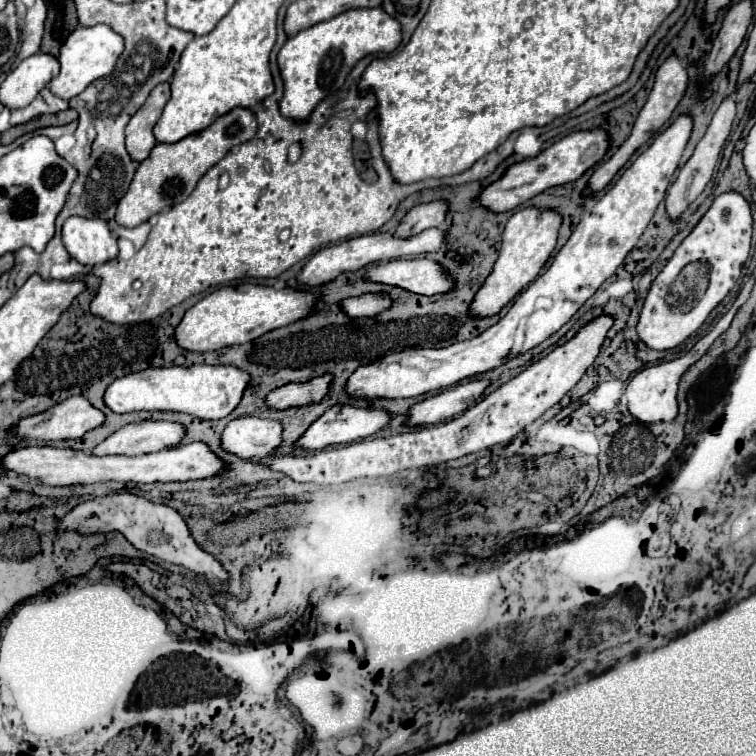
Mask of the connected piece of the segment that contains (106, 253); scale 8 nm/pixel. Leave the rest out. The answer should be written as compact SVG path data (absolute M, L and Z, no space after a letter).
M70 217L62 227L62 243L70 257L82 265L98 265L118 257L116 237L104 219Z

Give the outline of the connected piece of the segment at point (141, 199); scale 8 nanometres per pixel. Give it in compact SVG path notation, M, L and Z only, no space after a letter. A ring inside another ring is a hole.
M236 107L234 111L218 117L210 127L206 127L200 133L188 135L186 139L180 139L178 143L156 143L148 159L140 163L136 169L136 175L126 191L126 195L120 199L116 209L116 223L122 227L136 227L144 221L148 221L152 215L160 213L164 207L174 207L182 203L198 185L198 181L204 177L204 173L214 167L234 145L240 145L244 141L250 141L258 131L256 117L250 109Z

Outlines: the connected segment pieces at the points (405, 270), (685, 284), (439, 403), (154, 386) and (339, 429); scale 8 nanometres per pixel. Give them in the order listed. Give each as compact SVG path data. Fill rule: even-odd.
M398 259L372 267L366 277L370 281L392 283L420 295L436 295L452 289L452 281L430 259Z
M730 191L714 199L710 209L680 243L648 291L636 327L640 339L648 347L674 349L706 321L708 313L730 293L742 273L742 267L750 255L752 227L754 219L750 203L740 193Z
M466 381L438 395L426 397L424 401L418 401L410 407L404 423L408 427L420 427L420 425L436 425L446 419L452 419L454 415L466 411L488 385L490 381Z
M192 365L168 369L144 369L116 379L104 395L106 405L116 413L130 411L180 411L200 419L224 419L240 403L244 391L252 385L250 375L238 367L224 365Z
M334 405L330 407L322 417L318 417L294 443L298 449L308 449L308 451L320 451L330 445L344 445L352 443L358 439L364 439L368 435L374 435L376 431L384 429L390 421L390 415L380 409L360 409L360 407L350 407L350 405Z

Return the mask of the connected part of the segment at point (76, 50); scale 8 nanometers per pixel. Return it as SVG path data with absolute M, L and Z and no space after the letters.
M92 25L92 27L76 27L66 41L60 47L58 61L60 61L60 73L50 81L50 91L62 99L72 99L78 93L82 93L92 81L112 73L116 59L124 51L124 41L120 35L116 35L108 25Z

